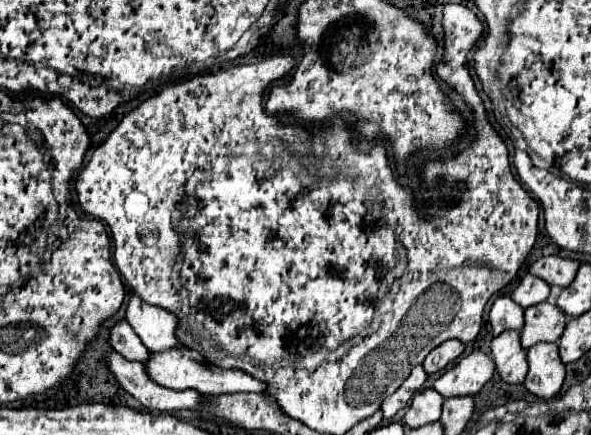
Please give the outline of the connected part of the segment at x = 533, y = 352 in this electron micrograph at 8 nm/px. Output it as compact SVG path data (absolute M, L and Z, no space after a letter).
M538 343L528 349L528 375L524 385L538 397L552 399L564 381L564 363L556 343Z

